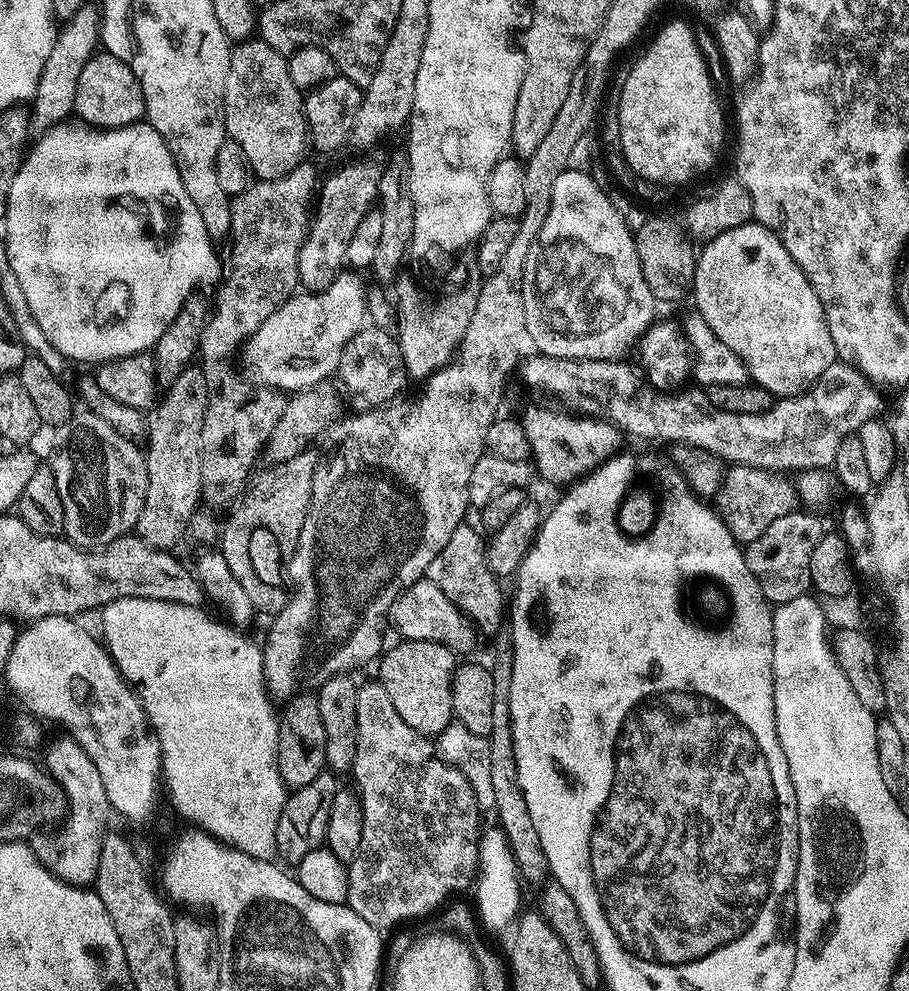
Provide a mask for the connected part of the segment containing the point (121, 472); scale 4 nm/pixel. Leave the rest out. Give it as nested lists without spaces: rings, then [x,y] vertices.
[[[88,410],[85,413],[85,416],[73,415],[72,420],[55,429],[56,445],[52,448],[50,467],[64,507],[63,535],[80,548],[95,550],[114,542],[114,538],[129,535],[135,529],[146,498],[148,462],[135,439],[114,430],[110,422],[95,412]]]

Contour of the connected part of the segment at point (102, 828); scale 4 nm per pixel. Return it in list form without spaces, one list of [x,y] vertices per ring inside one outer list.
[[[63,739],[47,745],[48,753],[45,754],[44,760],[42,759],[42,764],[57,780],[66,801],[66,819],[62,824],[64,829],[49,840],[44,834],[31,837],[30,847],[38,862],[42,862],[42,866],[46,866],[50,874],[67,884],[88,886],[95,881],[98,874],[98,858],[102,842],[109,831],[110,805],[106,798],[106,786],[102,786],[102,777],[98,775],[98,766],[90,762],[90,758],[77,740]]]

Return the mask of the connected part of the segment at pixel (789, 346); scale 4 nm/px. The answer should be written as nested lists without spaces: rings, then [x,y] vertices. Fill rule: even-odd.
[[[749,222],[742,226],[734,226],[734,230],[726,230],[722,234],[715,236],[713,240],[707,241],[699,249],[696,258],[696,273],[693,276],[690,292],[693,297],[696,295],[694,308],[695,311],[702,314],[702,318],[706,318],[706,326],[710,326],[710,330],[714,330],[714,334],[718,334],[718,338],[722,338],[722,342],[726,342],[726,346],[730,346],[730,350],[734,350],[734,354],[738,354],[738,358],[742,358],[751,383],[761,384],[765,390],[772,393],[773,397],[801,395],[815,384],[816,380],[822,378],[822,374],[825,373],[828,366],[838,360],[834,350],[834,338],[830,338],[830,330],[824,317],[824,307],[818,298],[818,294],[814,294],[806,274],[802,274],[802,270],[796,265],[794,258],[790,258],[786,246],[782,246],[780,237],[770,228],[764,228],[761,224]]]

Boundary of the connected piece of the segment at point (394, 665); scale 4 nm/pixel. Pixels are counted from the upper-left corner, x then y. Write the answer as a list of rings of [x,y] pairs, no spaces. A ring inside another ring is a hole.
[[[401,639],[383,653],[378,683],[390,694],[394,710],[406,722],[414,726],[422,735],[439,737],[447,724],[453,723],[452,715],[452,674],[458,667],[457,653],[438,642]]]

